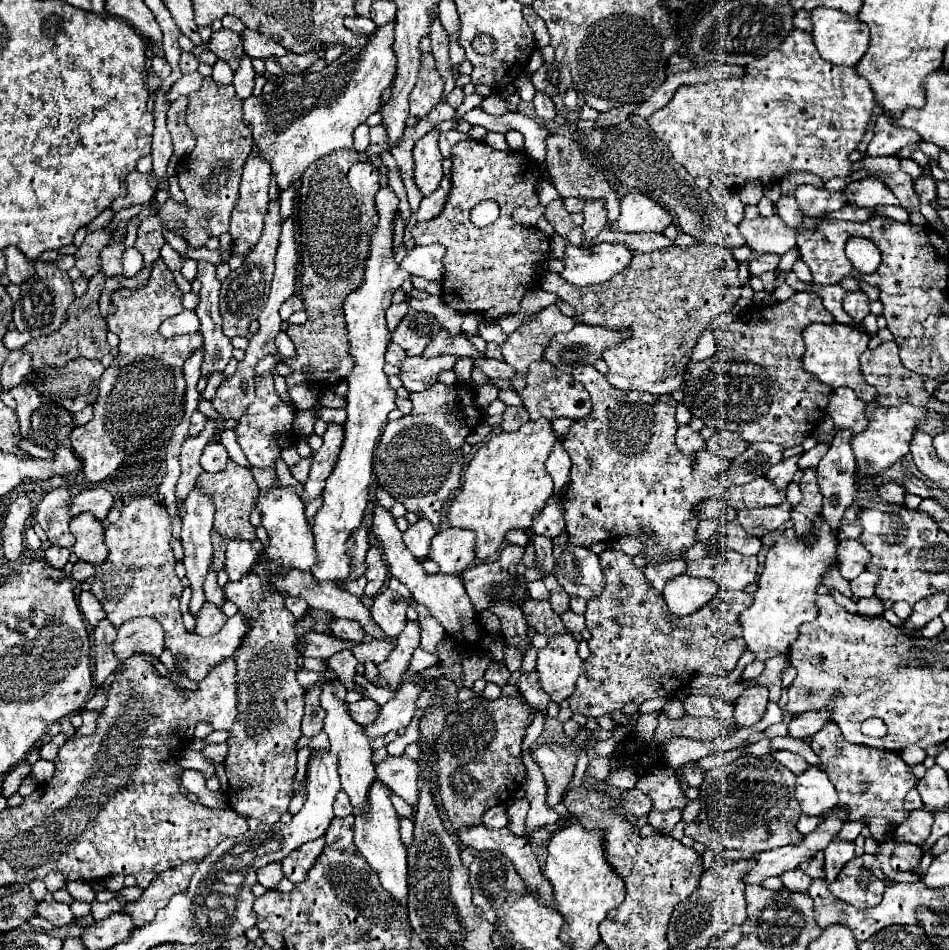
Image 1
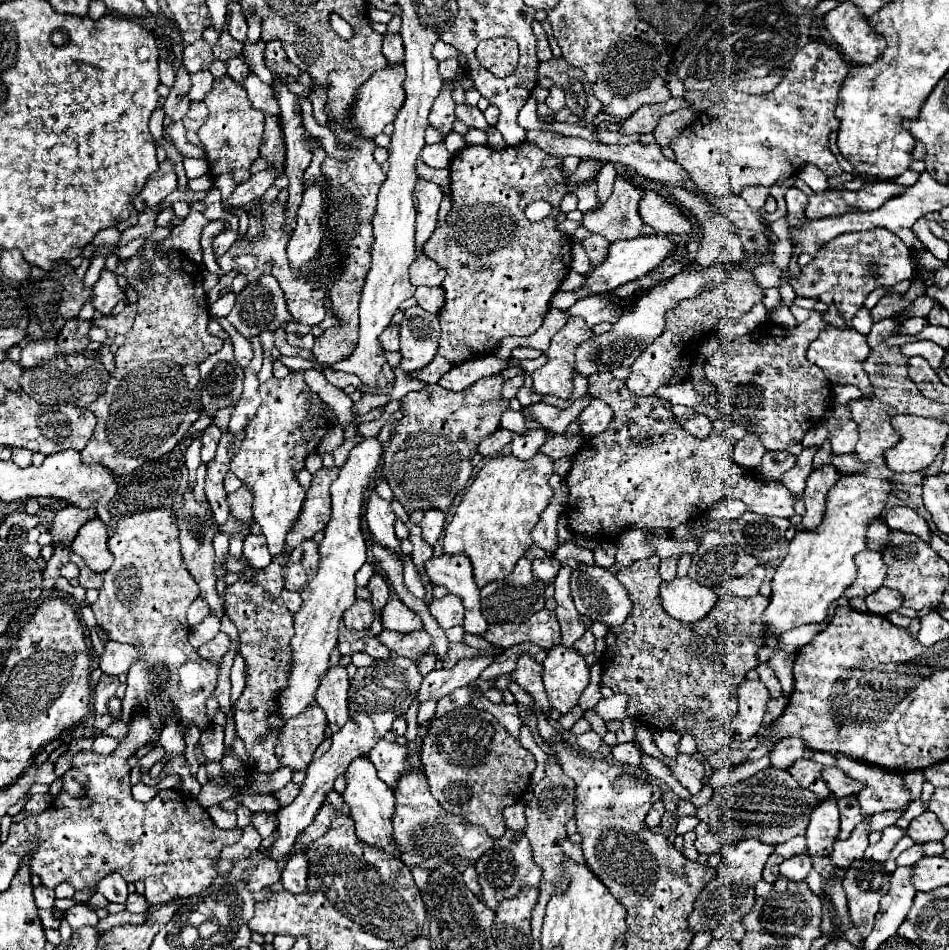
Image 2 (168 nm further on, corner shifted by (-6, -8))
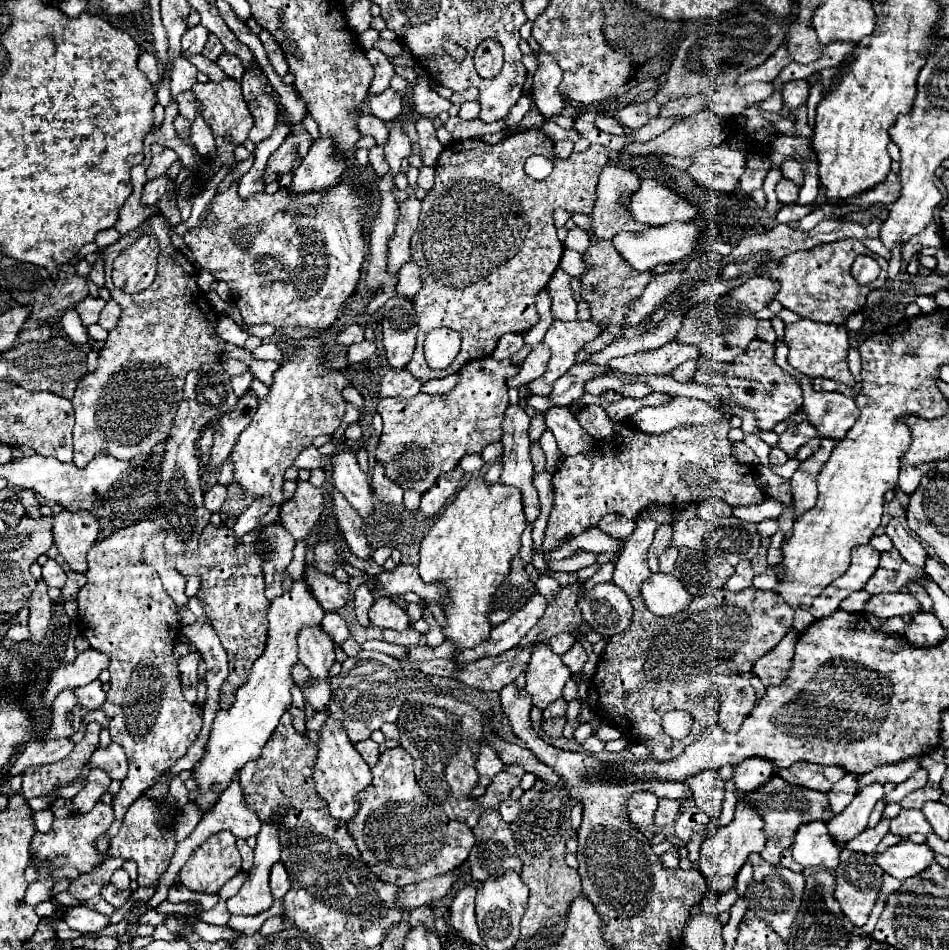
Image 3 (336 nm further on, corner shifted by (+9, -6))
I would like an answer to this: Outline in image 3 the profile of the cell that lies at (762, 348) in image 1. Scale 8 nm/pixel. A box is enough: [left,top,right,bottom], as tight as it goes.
[696,339,802,431]

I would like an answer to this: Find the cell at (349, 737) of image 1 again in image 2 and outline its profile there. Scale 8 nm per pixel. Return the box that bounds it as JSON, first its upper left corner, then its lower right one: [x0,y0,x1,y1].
[315,665,349,725]

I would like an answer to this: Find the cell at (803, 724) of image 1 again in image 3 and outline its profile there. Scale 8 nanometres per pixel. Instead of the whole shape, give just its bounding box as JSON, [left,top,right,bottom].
[734,757,774,791]

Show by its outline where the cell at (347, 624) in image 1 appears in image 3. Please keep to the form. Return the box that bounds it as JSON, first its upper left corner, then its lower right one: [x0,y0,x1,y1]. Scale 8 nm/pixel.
[312,573,350,611]

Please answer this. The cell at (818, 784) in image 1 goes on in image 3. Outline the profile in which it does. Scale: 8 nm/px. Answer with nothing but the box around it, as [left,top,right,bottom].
[792,821,840,869]

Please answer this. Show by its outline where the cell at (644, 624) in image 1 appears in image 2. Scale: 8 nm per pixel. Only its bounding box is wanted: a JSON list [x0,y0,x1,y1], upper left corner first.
[601,555,769,753]

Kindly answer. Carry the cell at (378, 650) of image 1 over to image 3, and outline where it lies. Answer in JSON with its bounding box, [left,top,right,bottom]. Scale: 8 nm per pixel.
[382,627,421,647]

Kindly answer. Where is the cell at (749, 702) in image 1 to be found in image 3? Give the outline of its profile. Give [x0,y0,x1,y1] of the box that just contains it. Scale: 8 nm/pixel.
[716,675,756,731]

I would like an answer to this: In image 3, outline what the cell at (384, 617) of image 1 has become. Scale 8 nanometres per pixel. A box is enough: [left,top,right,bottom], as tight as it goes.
[368,597,410,631]

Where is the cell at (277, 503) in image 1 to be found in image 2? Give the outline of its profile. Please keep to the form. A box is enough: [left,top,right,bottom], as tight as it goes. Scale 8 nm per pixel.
[231,373,331,555]

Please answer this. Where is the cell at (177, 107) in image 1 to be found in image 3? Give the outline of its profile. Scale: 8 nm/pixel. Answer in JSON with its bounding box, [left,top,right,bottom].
[176,91,196,123]

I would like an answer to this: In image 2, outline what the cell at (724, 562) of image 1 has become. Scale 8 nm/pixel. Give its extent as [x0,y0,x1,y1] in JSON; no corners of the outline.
[721,565,765,597]

